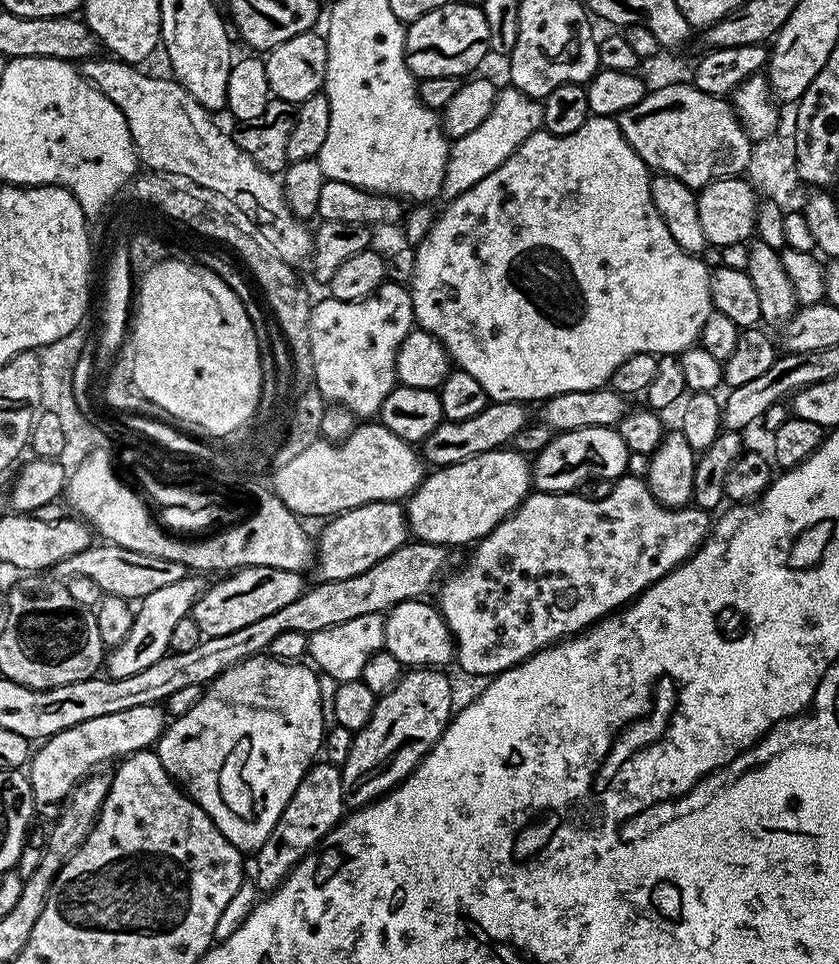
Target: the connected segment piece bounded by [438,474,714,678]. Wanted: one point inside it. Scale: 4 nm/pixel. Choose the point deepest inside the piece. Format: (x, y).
(561, 562)

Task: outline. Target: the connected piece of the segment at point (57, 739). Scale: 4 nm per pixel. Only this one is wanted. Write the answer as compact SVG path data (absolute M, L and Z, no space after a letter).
M151 704L150 706L134 706L134 710L118 710L118 714L102 714L102 718L90 718L90 722L70 726L70 730L62 730L58 734L48 737L37 747L40 748L37 752L35 749L31 753L26 765L26 775L30 782L33 805L37 809L52 807L55 809L57 805L72 795L72 791L80 785L81 780L91 776L101 766L108 766L104 764L110 763L109 765L111 765L113 762L123 760L125 756L151 749L164 733L165 727L165 709L159 704Z

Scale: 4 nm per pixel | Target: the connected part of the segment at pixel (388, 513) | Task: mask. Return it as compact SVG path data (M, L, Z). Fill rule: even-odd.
M379 500L363 504L357 508L351 508L348 512L337 512L327 521L328 524L320 532L320 540L315 541L314 556L317 577L320 580L341 580L342 578L354 578L354 574L362 574L362 570L370 570L382 558L394 554L409 539L410 529L405 509L394 500Z

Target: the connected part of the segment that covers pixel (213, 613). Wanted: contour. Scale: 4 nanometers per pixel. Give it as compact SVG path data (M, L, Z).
M254 566L238 568L225 575L217 584L209 583L192 605L190 620L193 620L204 636L221 636L230 634L242 626L250 626L250 622L258 622L258 618L266 618L266 614L274 614L274 610L282 610L282 606L294 602L304 593L305 577L298 572L287 572L270 566Z

